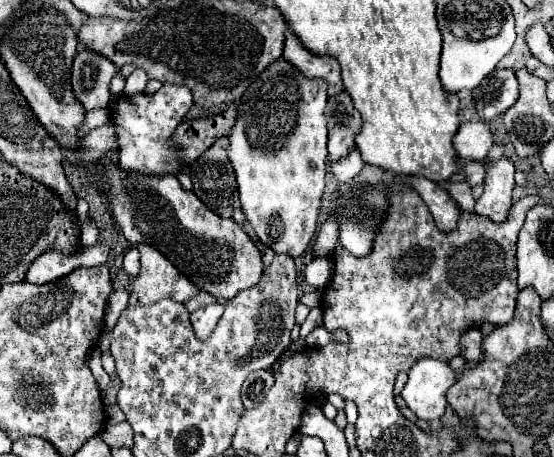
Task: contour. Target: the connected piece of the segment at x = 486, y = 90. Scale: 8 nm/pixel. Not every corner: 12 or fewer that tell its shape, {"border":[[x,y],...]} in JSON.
{"border":[[498,69],[472,91],[484,121],[518,99],[512,69]]}

